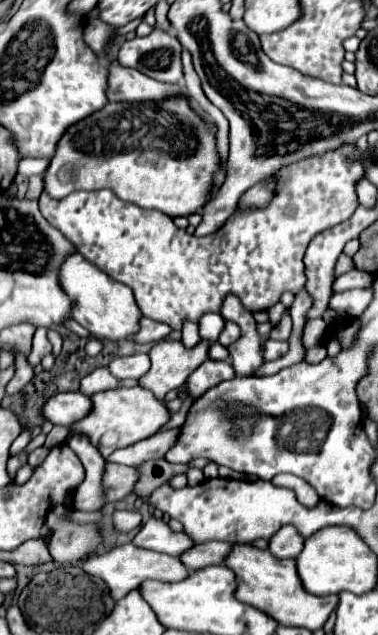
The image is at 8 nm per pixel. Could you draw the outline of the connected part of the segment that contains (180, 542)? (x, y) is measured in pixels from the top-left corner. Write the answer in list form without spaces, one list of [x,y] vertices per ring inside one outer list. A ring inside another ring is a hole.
[[[150,517],[142,525],[142,529],[138,531],[138,535],[134,537],[132,543],[142,549],[170,553],[170,555],[180,555],[194,545],[192,539],[184,531],[174,533],[162,519],[156,519],[156,517]]]

